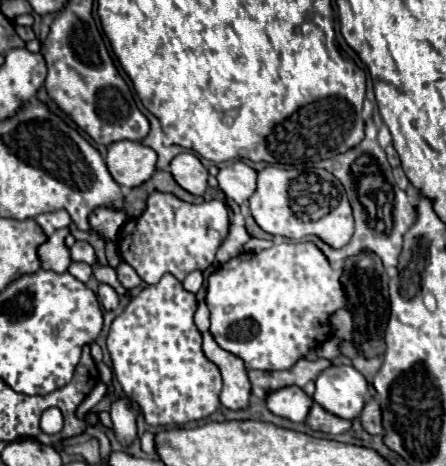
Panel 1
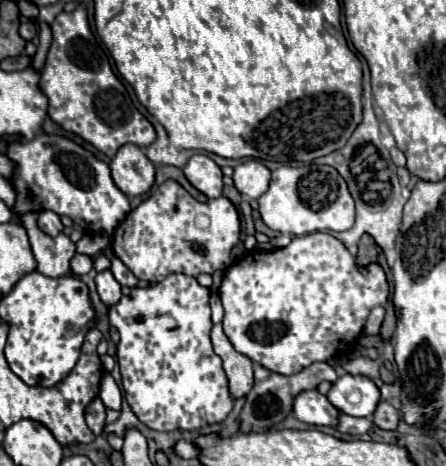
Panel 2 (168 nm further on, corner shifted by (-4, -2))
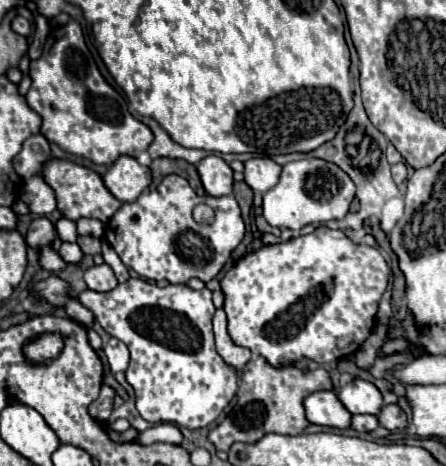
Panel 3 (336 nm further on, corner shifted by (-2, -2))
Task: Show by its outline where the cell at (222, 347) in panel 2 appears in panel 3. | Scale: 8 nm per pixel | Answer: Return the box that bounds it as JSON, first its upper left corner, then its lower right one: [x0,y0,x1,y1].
[214,308,252,370]

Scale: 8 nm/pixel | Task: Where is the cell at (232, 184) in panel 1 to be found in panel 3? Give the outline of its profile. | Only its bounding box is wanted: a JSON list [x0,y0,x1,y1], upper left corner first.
[244,156,282,192]

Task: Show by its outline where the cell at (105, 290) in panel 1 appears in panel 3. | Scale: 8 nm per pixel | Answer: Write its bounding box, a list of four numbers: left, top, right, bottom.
[84,264,116,292]

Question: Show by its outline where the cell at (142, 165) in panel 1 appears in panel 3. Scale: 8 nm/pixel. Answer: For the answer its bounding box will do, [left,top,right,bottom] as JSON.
[104,156,150,202]

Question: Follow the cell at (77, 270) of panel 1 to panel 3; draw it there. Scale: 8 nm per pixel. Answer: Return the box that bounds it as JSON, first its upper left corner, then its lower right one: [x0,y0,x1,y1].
[58,242,82,264]

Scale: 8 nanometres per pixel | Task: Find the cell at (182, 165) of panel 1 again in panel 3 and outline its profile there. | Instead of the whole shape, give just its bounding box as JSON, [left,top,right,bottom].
[198,154,232,196]

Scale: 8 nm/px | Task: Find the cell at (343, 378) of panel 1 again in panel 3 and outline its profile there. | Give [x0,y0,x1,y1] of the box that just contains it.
[338,378,382,414]

